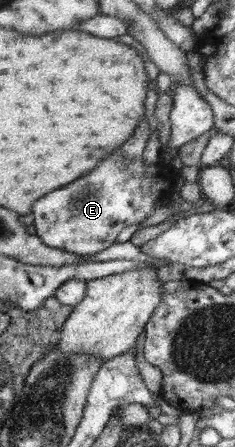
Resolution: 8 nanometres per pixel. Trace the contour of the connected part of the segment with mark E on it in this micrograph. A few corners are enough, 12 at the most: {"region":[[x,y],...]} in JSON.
{"region":[[123,161],[35,201],[45,246],[95,255],[175,196],[170,164]]}

